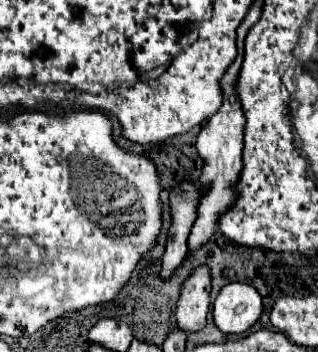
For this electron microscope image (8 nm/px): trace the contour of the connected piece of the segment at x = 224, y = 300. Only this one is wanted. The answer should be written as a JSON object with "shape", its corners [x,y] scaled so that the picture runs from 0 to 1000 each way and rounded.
{"shape":[[[708,807],[670,858],[670,915],[701,949],[758,949],[796,926],[814,898],[821,841],[783,807]]]}

